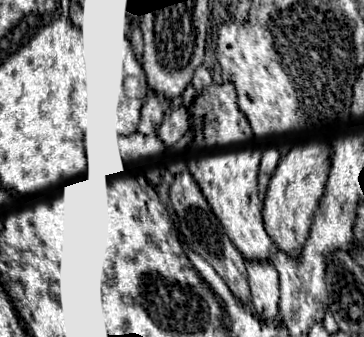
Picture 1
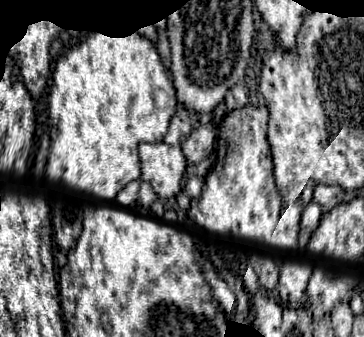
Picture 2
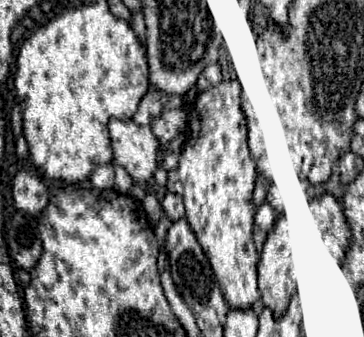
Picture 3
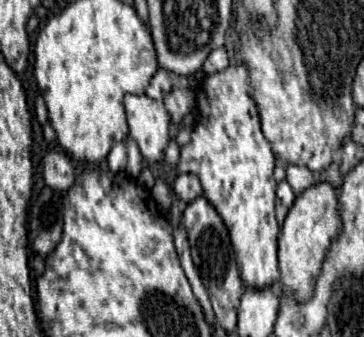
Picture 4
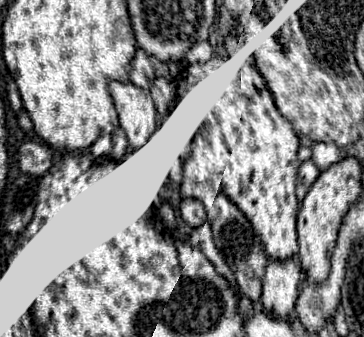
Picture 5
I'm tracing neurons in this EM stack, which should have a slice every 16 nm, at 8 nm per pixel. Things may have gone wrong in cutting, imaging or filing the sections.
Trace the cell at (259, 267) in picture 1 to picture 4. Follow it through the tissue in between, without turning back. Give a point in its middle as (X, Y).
(256, 314)

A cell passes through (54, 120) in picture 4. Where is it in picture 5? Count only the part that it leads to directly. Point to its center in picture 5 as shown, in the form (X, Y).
(72, 24)

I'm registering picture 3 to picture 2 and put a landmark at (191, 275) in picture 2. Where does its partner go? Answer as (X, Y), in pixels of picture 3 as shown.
(153, 287)

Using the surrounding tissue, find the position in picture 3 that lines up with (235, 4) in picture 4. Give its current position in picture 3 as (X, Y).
(253, 11)

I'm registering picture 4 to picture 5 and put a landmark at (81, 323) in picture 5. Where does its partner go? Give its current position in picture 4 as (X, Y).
(88, 312)

